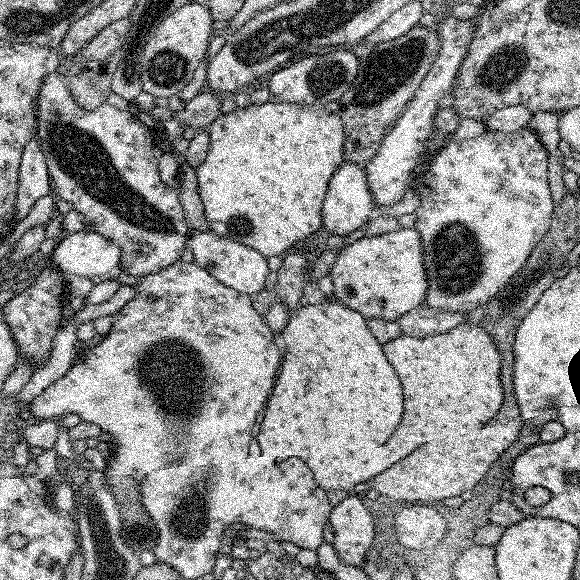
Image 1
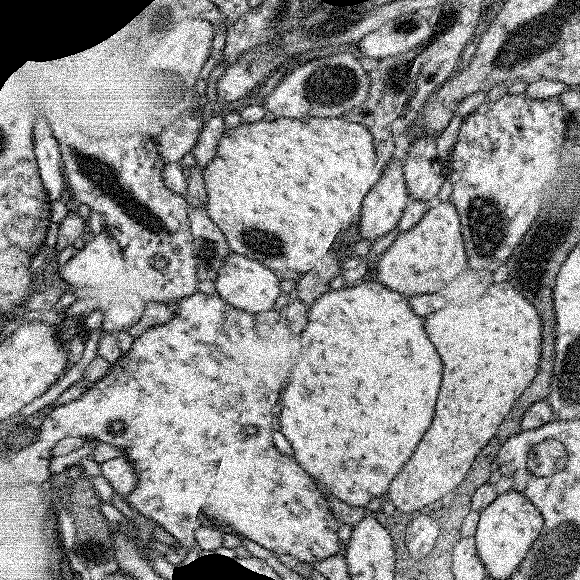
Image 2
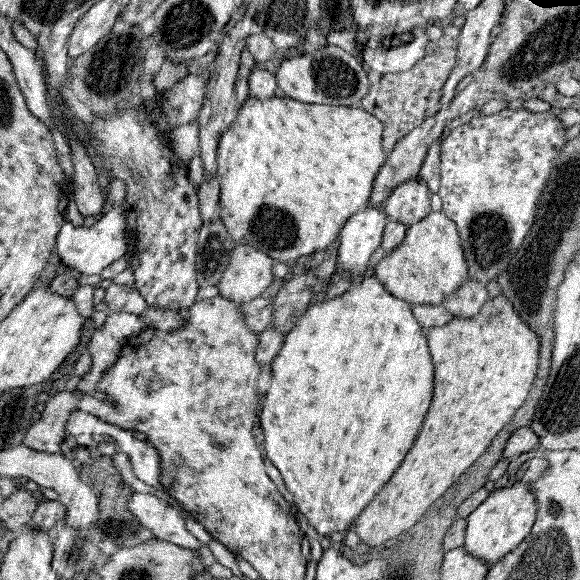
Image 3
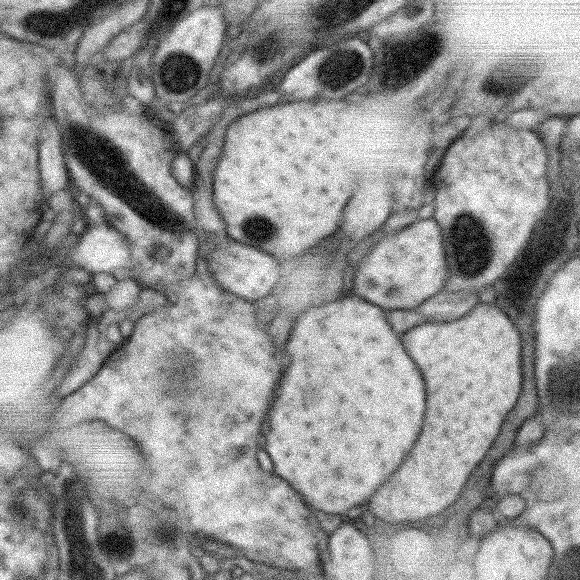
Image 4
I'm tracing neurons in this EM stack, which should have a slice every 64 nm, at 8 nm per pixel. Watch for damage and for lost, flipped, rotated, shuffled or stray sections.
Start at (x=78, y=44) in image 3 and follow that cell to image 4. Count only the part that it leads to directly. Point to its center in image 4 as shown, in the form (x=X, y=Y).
(x=101, y=34)

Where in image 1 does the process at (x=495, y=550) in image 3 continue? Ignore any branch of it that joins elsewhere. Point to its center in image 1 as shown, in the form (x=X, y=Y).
(x=538, y=556)

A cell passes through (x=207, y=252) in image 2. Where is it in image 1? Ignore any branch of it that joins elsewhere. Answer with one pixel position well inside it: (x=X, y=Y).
(x=190, y=195)

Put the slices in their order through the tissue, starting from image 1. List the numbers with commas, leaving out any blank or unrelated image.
1, 4, 2, 3

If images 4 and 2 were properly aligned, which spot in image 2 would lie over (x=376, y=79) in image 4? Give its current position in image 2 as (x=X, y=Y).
(x=372, y=97)

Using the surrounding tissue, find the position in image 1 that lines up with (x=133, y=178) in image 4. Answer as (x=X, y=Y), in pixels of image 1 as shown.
(x=115, y=179)

